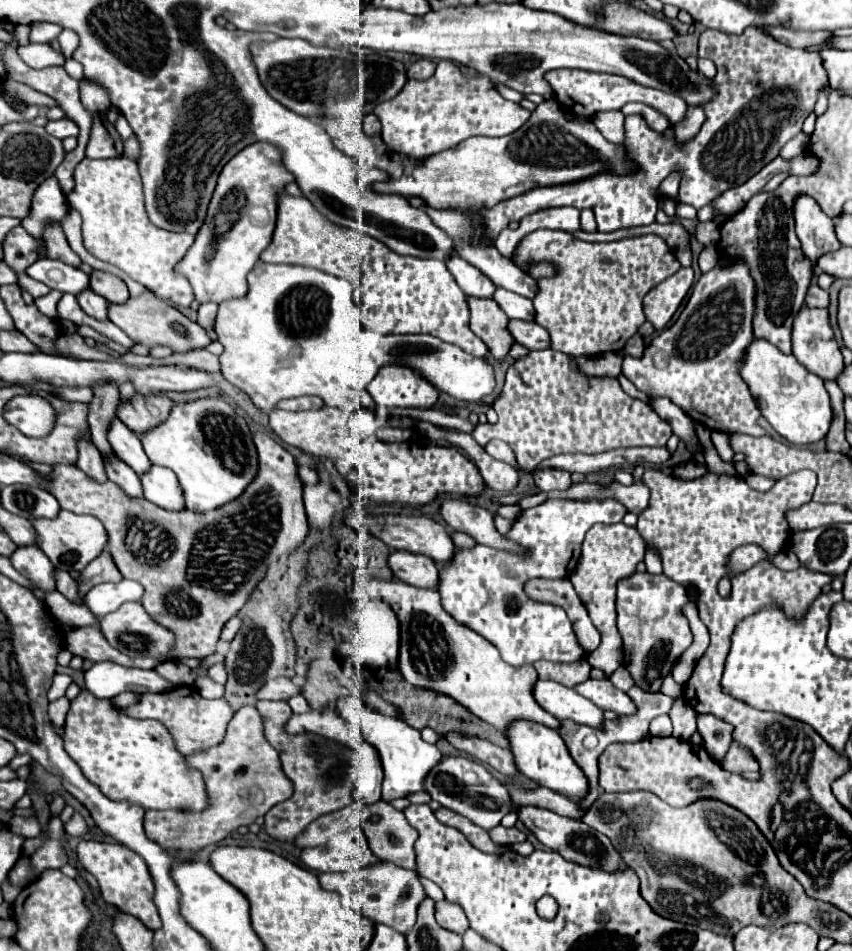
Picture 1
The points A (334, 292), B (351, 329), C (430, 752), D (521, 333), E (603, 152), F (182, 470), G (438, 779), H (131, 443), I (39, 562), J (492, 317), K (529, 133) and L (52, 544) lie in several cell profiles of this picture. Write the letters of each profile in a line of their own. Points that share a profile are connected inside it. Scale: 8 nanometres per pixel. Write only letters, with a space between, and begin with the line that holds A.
A B
C
D
E K
F
G
H
I
J
L

